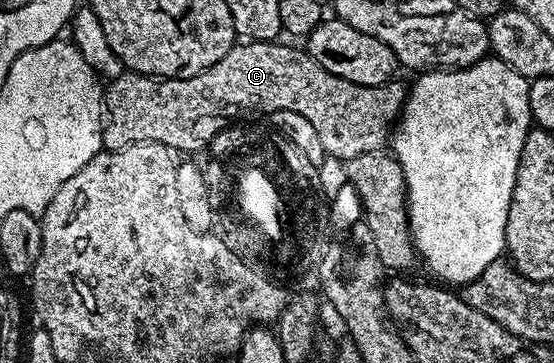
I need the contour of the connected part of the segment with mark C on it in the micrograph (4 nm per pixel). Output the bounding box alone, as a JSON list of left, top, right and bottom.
[102,39,407,162]

